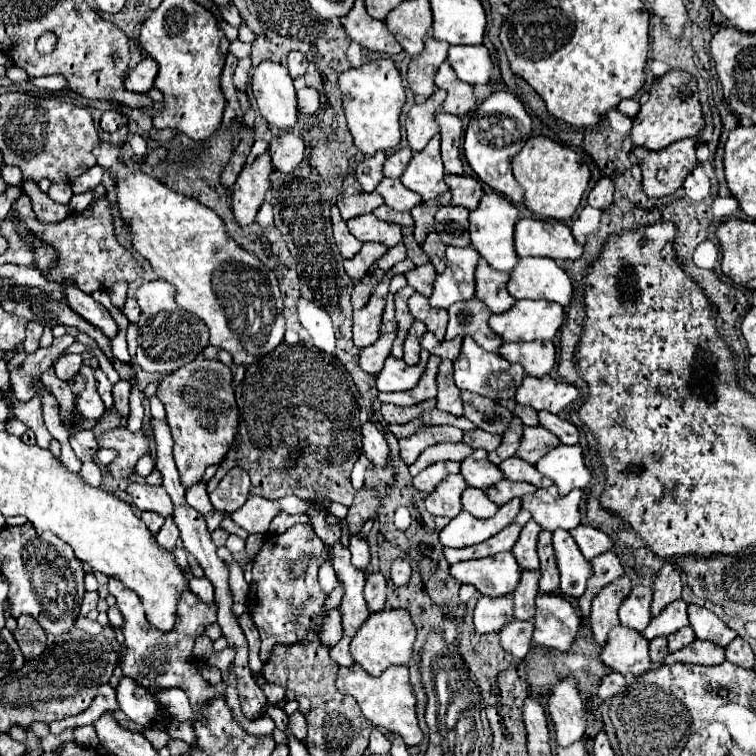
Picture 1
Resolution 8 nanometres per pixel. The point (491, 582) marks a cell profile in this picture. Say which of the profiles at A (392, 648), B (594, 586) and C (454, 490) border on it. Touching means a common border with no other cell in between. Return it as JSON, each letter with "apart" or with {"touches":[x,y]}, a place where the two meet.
{"A":"apart","B":"apart","C":"apart"}

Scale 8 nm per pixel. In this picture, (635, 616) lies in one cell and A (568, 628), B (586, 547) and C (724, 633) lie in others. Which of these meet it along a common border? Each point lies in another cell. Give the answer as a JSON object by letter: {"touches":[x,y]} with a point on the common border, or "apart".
{"A":"apart","B":"apart","C":"apart"}

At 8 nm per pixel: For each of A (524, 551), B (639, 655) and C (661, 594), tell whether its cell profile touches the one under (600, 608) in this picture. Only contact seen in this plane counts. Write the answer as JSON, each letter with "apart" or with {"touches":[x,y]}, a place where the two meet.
{"A":"apart","B":{"touches":[608,633]},"C":"apart"}

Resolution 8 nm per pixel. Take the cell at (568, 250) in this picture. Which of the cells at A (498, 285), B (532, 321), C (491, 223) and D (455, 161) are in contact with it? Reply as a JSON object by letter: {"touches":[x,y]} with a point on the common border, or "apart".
{"A":"apart","B":"apart","C":{"touches":[513,239]},"D":"apart"}

